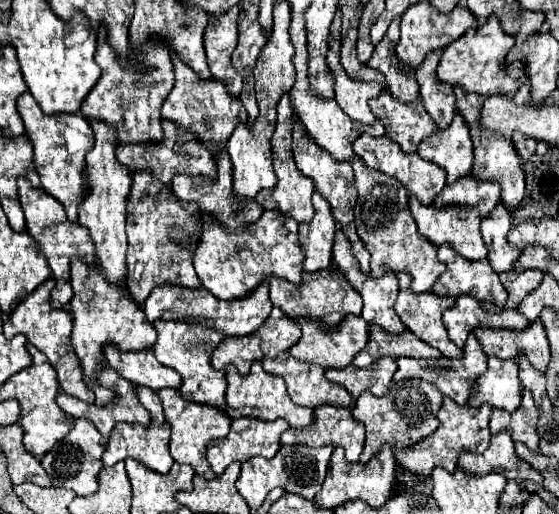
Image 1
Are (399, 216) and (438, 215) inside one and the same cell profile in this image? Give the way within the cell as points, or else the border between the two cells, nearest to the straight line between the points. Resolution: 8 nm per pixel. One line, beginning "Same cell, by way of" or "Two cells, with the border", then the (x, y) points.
Two cells, with the border (409, 194), (408, 207), (417, 223), (419, 232), (438, 247)

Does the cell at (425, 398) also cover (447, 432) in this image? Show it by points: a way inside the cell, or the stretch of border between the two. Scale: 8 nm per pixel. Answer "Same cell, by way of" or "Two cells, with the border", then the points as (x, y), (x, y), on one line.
Two cells, with the border (391, 446), (409, 447), (412, 446), (412, 443), (417, 443), (433, 434), (439, 427), (436, 415), (441, 409), (444, 395)

